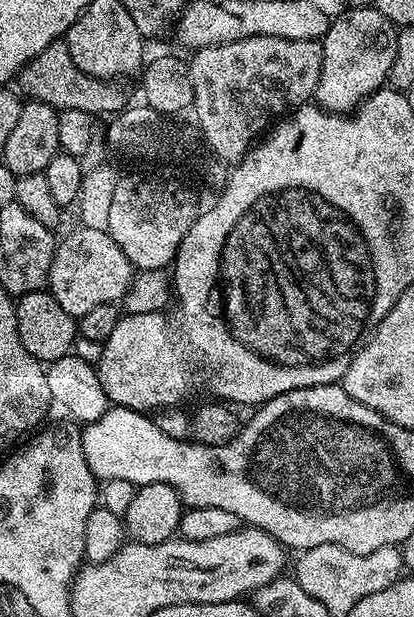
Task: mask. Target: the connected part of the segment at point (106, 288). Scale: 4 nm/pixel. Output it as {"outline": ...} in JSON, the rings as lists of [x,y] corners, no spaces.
{"outline":[[[76,226],[65,240],[56,245],[54,262],[50,266],[48,288],[53,298],[73,318],[79,318],[99,304],[123,301],[134,279],[134,267],[110,233],[102,229]]]}

